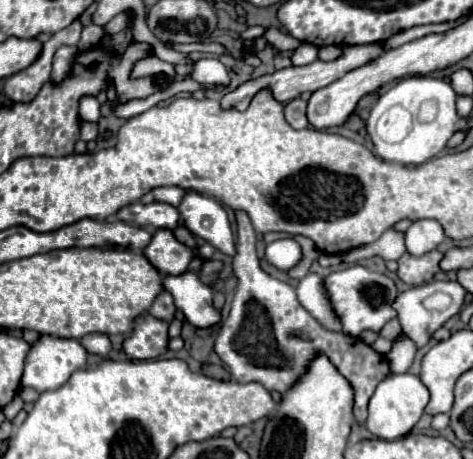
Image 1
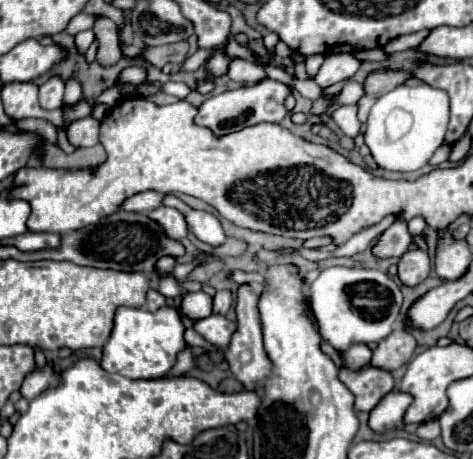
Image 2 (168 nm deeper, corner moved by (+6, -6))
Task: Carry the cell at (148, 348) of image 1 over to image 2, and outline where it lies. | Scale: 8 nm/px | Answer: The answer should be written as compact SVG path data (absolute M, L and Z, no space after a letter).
M120 307L114 319L114 331L104 345L102 367L112 373L120 373L128 379L156 379L166 375L174 365L176 353L186 347L184 325L178 317L178 311L172 307L162 307L156 313L146 309Z

